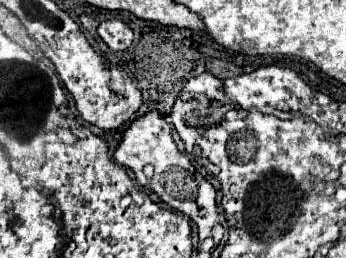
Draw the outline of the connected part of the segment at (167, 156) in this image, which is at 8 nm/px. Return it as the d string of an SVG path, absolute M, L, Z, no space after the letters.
M148 111L136 117L122 133L120 145L114 151L116 163L134 171L138 185L152 189L168 207L186 215L198 227L198 239L212 237L218 225L218 207L214 187L194 169L190 159L182 155L172 139L172 127L164 121L160 111Z

